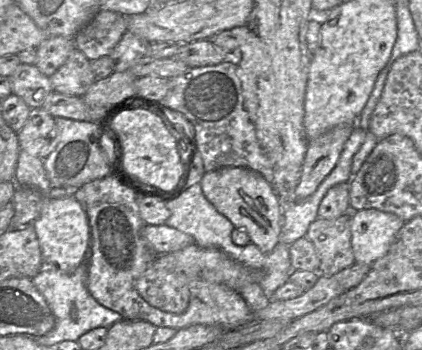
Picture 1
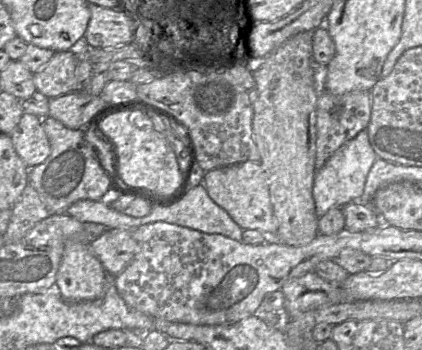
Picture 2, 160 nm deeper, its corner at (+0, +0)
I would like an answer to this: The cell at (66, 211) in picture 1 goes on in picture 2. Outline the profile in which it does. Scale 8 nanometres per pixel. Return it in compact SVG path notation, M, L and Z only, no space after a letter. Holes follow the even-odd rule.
M67 241L54 290L66 301L97 300L107 287L107 273L89 244Z

